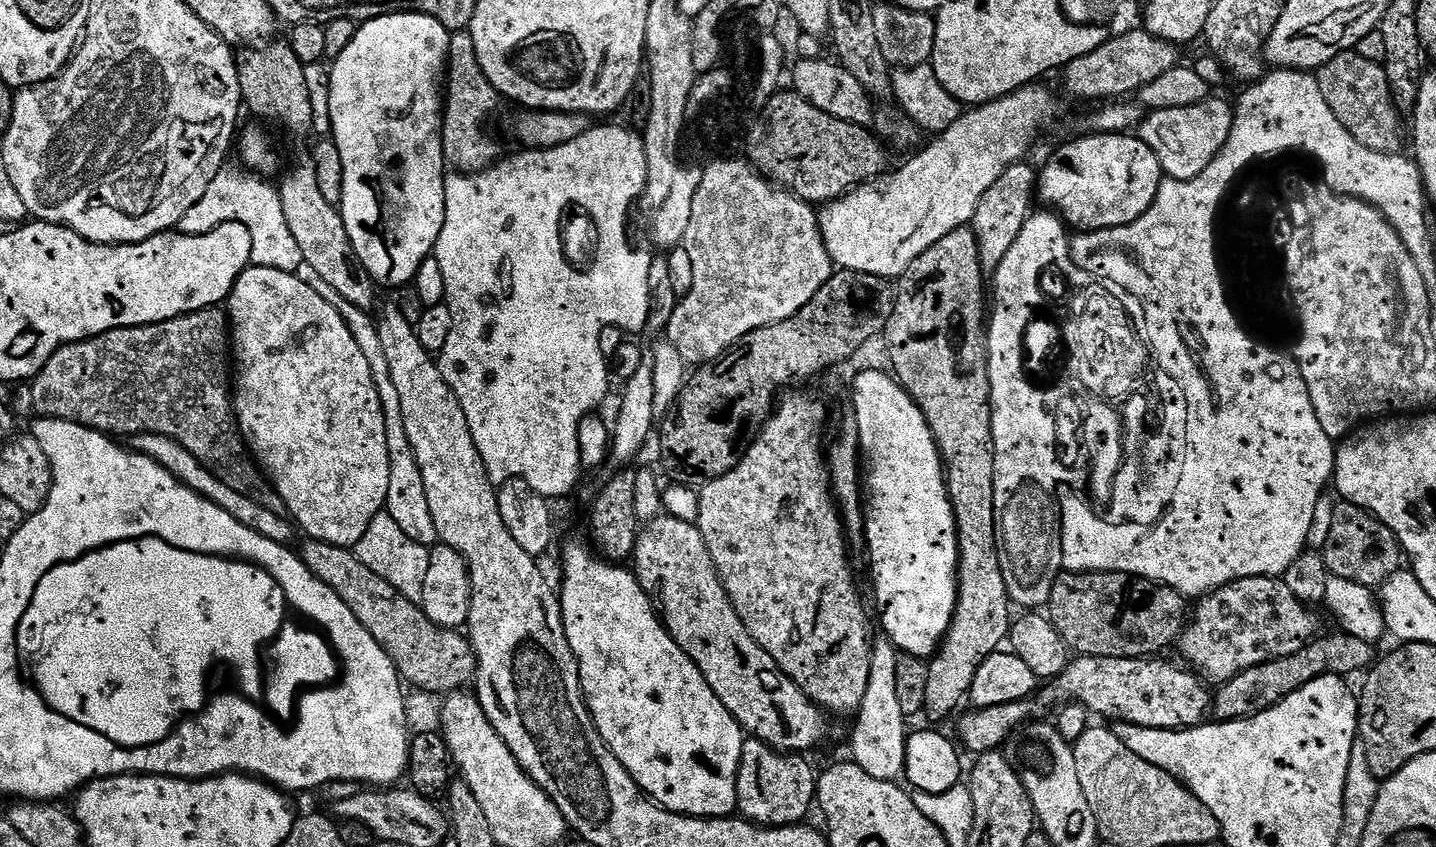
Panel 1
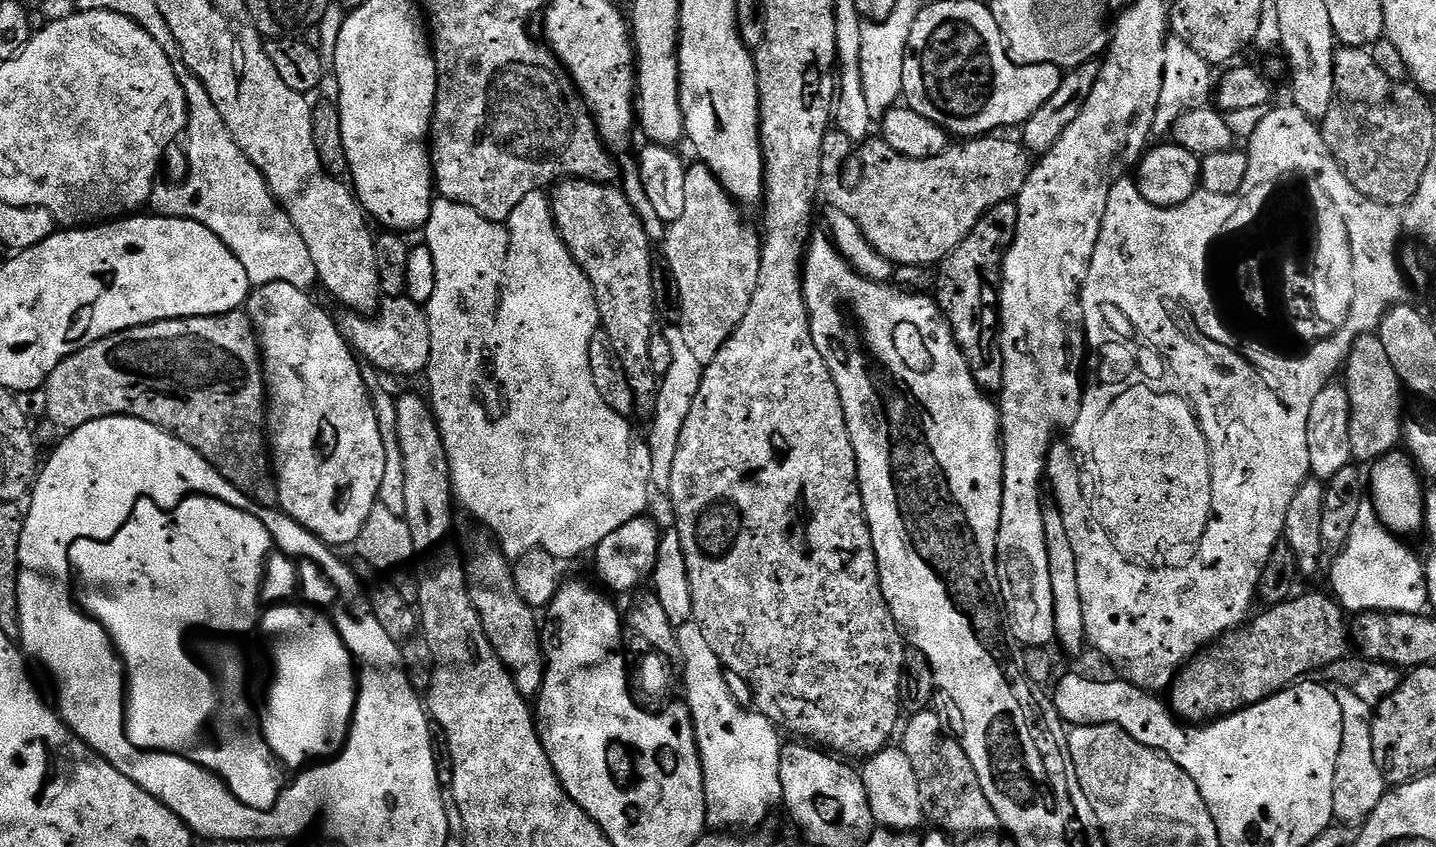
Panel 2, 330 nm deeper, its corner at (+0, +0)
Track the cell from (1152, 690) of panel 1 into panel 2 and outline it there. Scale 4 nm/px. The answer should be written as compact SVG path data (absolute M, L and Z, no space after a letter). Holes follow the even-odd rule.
M1308 592L1305 596L1300 595L1293 595L1291 600L1284 600L1281 604L1271 605L1264 610L1268 612L1262 613L1261 616L1253 615L1235 632L1221 636L1203 652L1196 653L1187 661L1176 673L1166 696L1172 715L1196 726L1218 720L1231 712L1241 712L1243 708L1254 706L1276 692L1283 692L1285 688L1303 681L1307 672L1316 672L1319 668L1320 671L1326 670L1343 656L1349 655L1350 624L1344 609L1328 594L1323 596L1320 592Z

